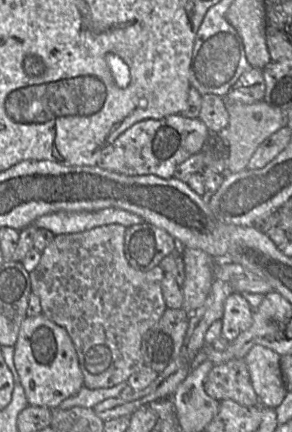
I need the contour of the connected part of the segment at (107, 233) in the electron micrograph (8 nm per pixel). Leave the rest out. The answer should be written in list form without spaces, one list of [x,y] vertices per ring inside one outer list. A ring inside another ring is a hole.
[[[109,224],[88,231],[60,234],[43,249],[41,259],[29,272],[32,293],[40,299],[42,313],[63,327],[75,346],[84,386],[89,389],[111,388],[142,368],[144,335],[159,321],[167,309],[162,294],[165,271],[156,266],[146,272],[134,269],[124,254],[126,227]]]

